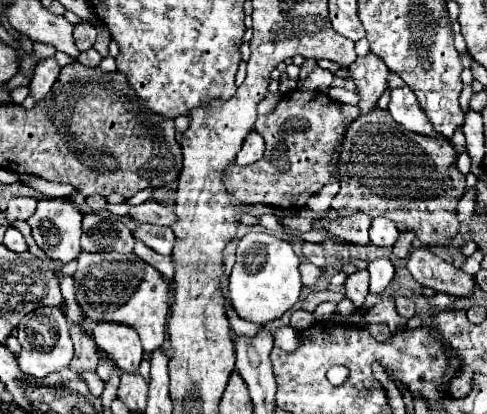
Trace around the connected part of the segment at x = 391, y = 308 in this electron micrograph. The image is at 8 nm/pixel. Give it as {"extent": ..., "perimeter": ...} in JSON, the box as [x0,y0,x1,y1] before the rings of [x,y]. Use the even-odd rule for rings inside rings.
{"extent":[365,299,407,335],"perimeter":[[[383,299],[383,301],[375,303],[365,313],[365,323],[369,323],[369,325],[373,325],[373,323],[385,323],[391,329],[391,335],[399,335],[401,331],[405,331],[407,319],[401,317],[395,311],[395,303],[391,299]]]}

